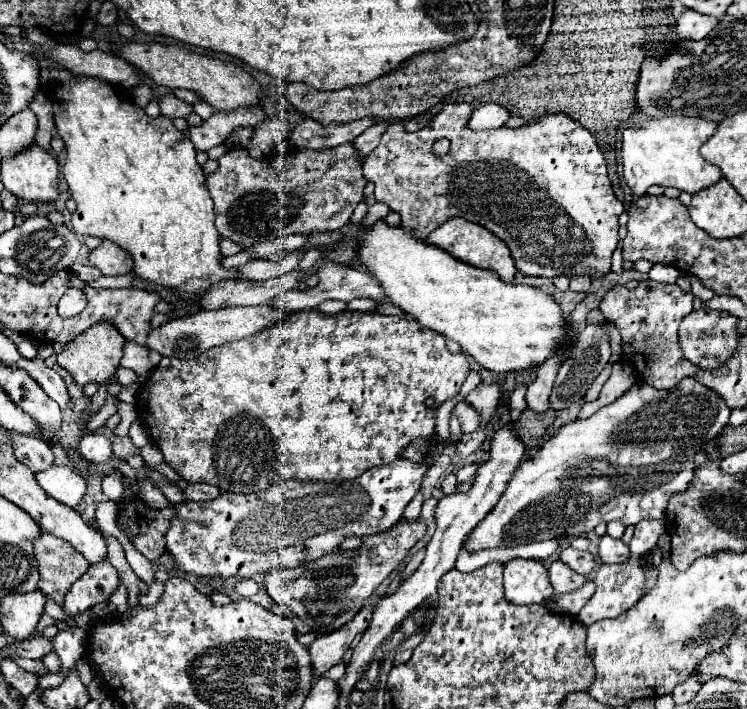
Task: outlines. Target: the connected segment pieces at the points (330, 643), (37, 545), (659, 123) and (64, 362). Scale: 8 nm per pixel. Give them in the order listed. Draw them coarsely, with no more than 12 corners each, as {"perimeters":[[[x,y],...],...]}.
{"perimeters":[[[372,599],[356,617],[308,647],[314,675],[340,663],[372,621]],[[48,531],[34,539],[38,589],[64,607],[64,595],[90,563]],[[660,117],[622,131],[624,179],[696,193],[722,179],[700,145],[716,123]],[[98,321],[58,353],[74,381],[104,383],[126,339]]]}

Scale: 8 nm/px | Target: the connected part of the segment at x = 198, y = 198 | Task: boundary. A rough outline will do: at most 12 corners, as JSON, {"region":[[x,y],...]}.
{"region":[[108,81],[54,91],[72,229],[200,297],[220,235],[196,147]]}

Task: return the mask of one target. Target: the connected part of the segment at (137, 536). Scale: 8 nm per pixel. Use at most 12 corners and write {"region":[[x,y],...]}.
{"region":[[124,505],[132,545],[150,561],[166,551],[172,507]]}

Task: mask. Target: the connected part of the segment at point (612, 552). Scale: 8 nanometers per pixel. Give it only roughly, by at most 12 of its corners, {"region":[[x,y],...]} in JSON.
{"region":[[600,537],[598,557],[602,563],[620,563],[628,559],[628,545]]}

